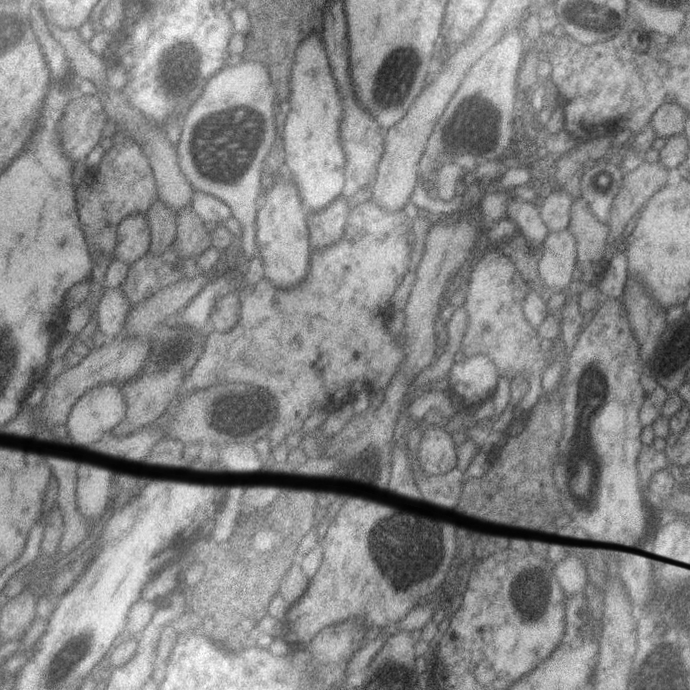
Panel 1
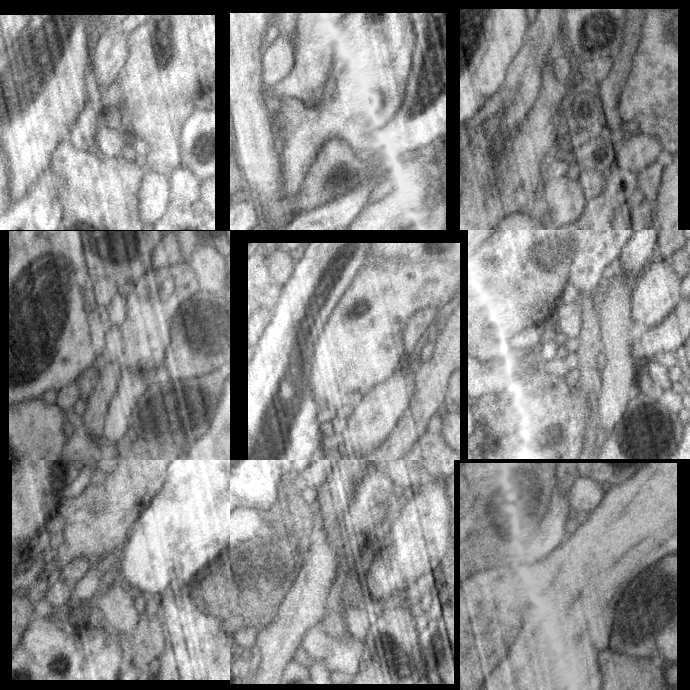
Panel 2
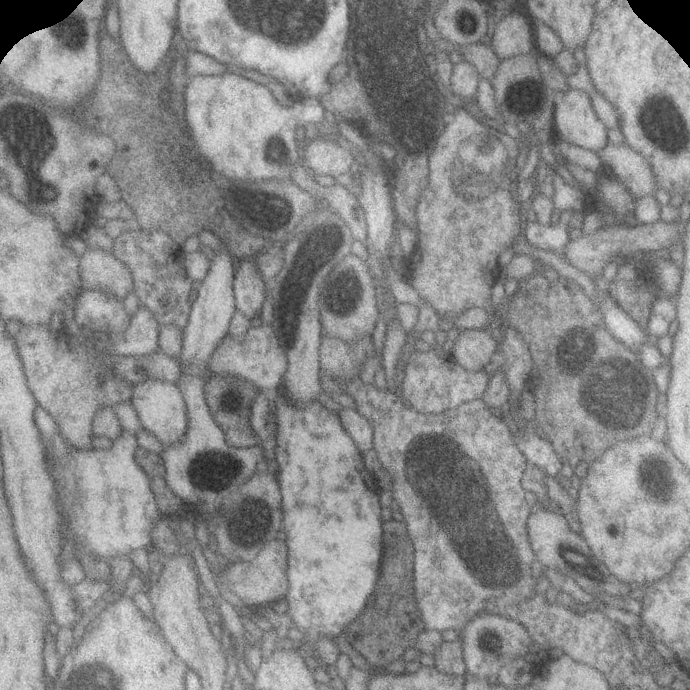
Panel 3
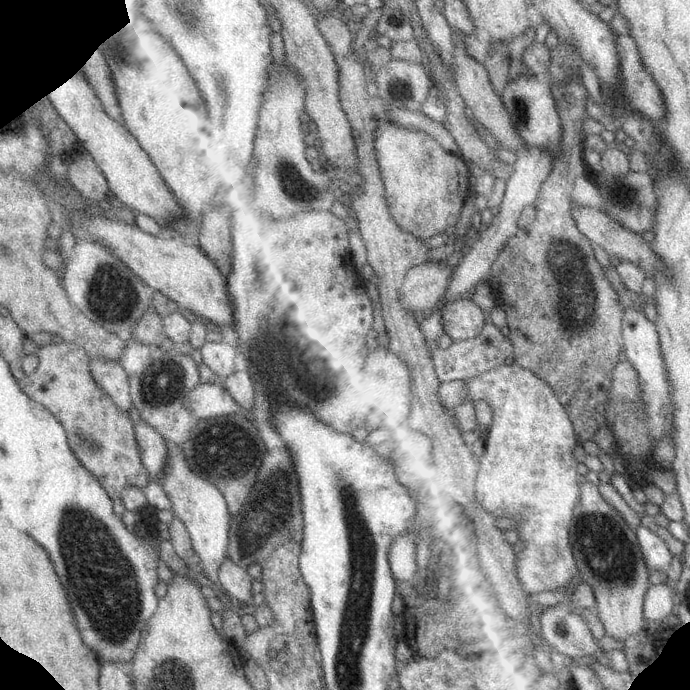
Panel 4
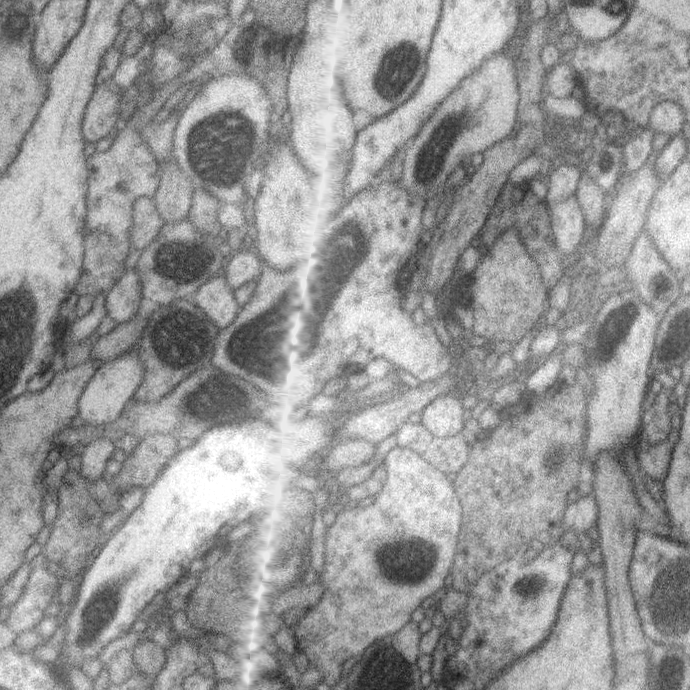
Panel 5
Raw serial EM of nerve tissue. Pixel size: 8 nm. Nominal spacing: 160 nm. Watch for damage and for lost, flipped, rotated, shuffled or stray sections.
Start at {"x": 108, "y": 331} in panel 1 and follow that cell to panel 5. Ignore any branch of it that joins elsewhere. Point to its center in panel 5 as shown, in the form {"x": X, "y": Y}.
{"x": 126, "y": 302}

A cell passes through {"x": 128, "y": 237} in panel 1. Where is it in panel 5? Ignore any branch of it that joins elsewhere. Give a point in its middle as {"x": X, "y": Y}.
{"x": 149, "y": 223}

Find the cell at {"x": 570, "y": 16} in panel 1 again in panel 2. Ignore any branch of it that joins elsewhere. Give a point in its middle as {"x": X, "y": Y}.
{"x": 595, "y": 13}

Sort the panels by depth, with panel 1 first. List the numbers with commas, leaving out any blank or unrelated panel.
1, 5, 4, 2, 3

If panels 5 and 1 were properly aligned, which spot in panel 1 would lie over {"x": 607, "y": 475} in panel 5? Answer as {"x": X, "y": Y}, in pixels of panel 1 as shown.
{"x": 603, "y": 499}

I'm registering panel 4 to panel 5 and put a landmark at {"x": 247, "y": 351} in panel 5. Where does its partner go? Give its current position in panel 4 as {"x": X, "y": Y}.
{"x": 279, "y": 420}

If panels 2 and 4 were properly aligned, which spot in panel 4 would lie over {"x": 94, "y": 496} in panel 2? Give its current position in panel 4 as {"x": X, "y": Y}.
{"x": 273, "y": 651}

